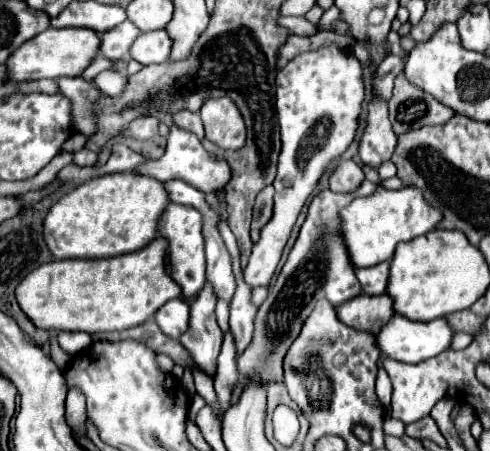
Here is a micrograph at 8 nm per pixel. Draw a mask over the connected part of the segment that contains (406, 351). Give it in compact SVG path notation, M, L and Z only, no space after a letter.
M394 315L380 331L374 335L376 347L382 357L390 357L394 361L402 363L420 363L422 359L430 359L432 355L438 355L440 351L450 349L452 341L452 329L448 327L446 319L434 319L428 323L412 323L410 319L404 319L402 315Z

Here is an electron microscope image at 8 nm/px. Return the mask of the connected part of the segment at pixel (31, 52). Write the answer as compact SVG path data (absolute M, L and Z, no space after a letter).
M54 29L38 33L36 37L22 43L6 61L8 81L30 81L30 79L56 79L60 75L80 75L98 53L98 33L88 29Z

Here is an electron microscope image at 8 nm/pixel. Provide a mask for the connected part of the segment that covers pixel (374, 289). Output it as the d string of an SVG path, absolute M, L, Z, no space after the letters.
M378 263L374 267L356 269L356 277L366 295L382 295L388 283L388 263Z

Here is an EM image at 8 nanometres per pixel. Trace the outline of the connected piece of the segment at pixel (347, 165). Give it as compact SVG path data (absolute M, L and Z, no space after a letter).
M340 161L330 175L330 189L334 193L350 193L364 181L364 171L354 161Z

